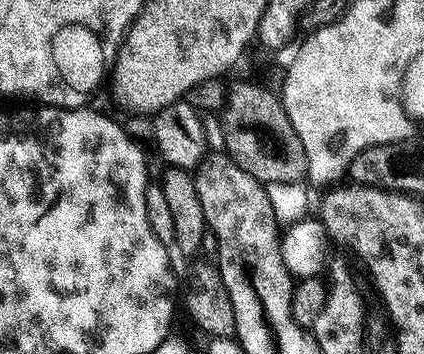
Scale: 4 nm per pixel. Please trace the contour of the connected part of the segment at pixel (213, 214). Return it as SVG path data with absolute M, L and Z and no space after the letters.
M209 152L195 170L204 224L216 236L219 269L287 269L280 250L281 230L270 207L268 190L223 152Z

